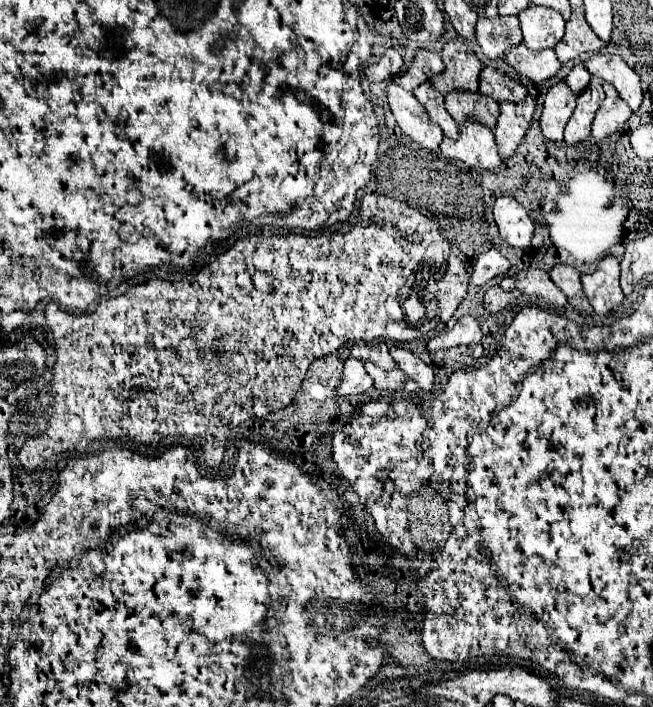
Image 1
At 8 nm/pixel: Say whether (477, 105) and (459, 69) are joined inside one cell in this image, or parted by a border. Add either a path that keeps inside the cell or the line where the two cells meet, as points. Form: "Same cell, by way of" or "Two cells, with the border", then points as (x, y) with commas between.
Two cells, with the border (444, 96), (456, 92), (478, 92)

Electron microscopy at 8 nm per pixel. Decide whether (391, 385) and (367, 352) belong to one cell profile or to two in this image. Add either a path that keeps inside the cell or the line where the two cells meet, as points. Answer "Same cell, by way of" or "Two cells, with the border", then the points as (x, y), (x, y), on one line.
Two cells, with the border (364, 362), (374, 363), (377, 367), (380, 367), (385, 371), (392, 371), (395, 370), (397, 367)

